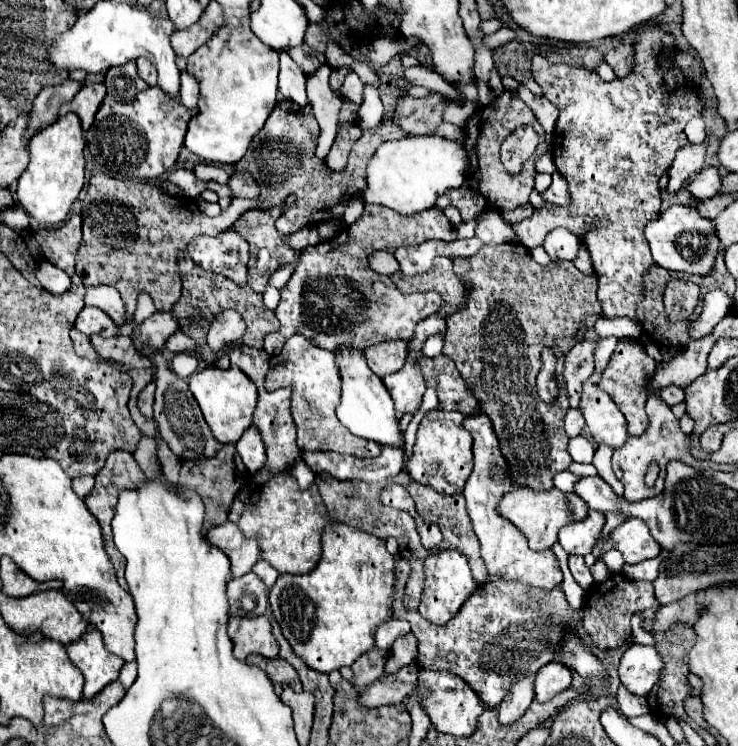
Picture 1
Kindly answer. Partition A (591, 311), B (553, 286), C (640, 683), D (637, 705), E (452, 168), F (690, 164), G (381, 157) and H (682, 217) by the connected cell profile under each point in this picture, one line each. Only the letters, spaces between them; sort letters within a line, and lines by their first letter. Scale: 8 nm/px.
A B
C
D
E G
F
H

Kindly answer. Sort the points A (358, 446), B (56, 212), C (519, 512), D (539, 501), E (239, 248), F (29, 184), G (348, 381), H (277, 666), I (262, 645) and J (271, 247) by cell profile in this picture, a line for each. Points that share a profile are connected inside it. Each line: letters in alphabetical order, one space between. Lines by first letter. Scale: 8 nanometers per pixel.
A
B F
C D
E
G
H
I
J

